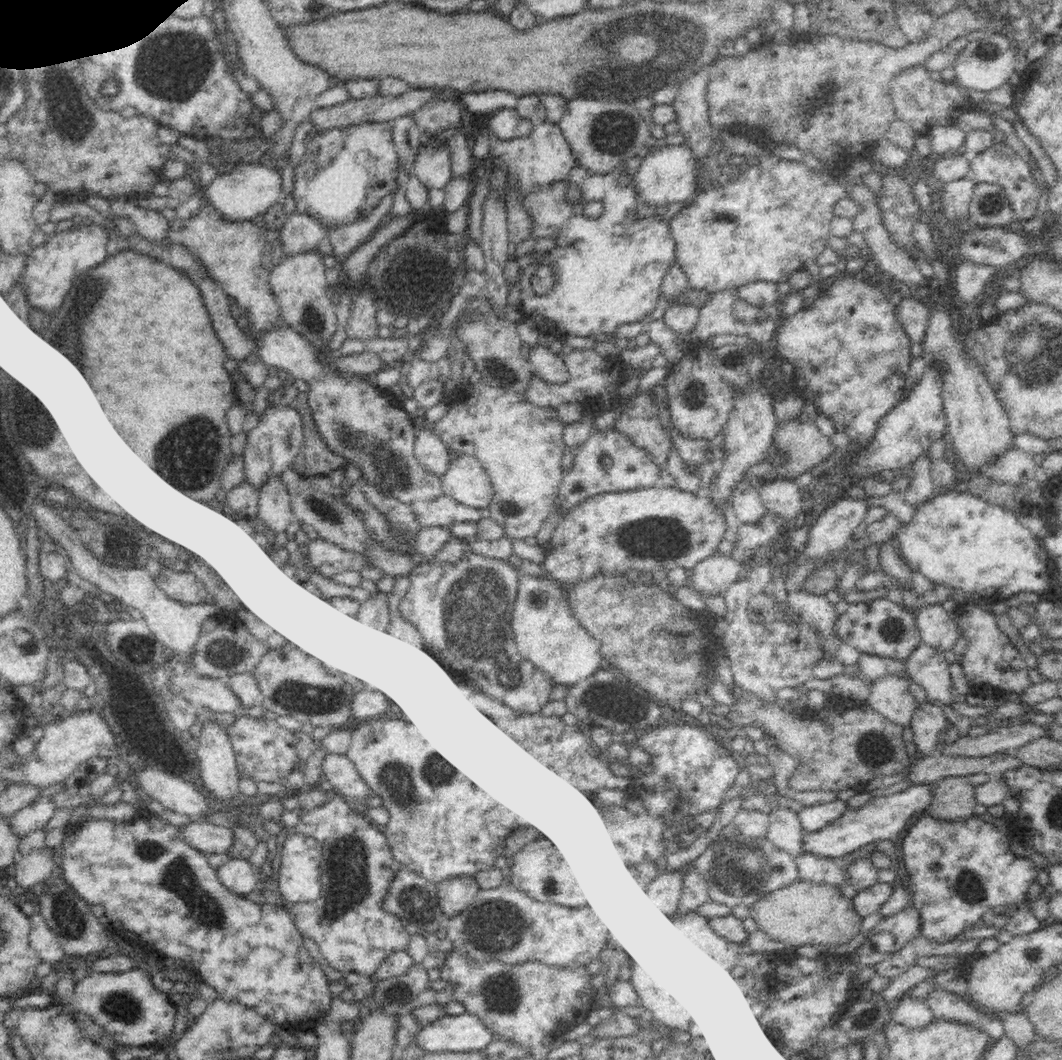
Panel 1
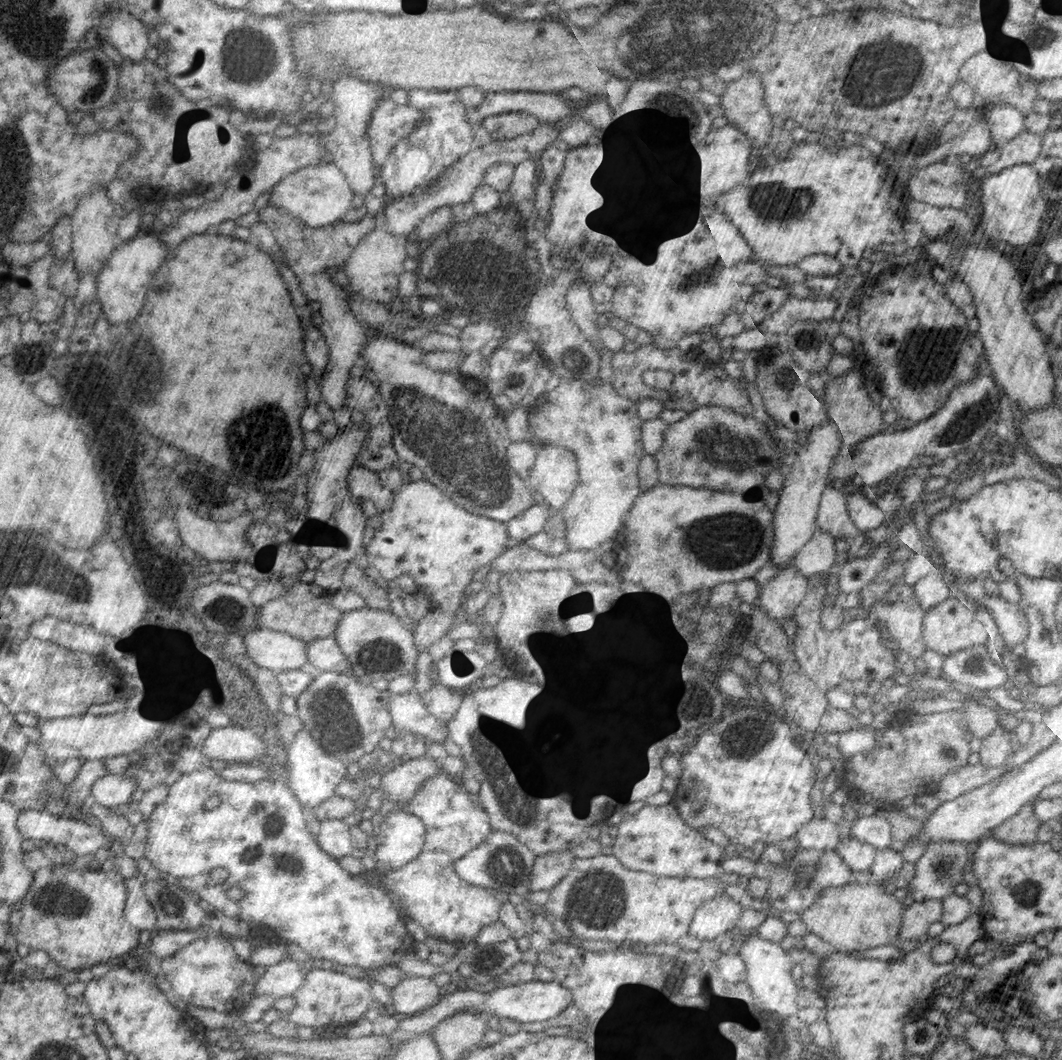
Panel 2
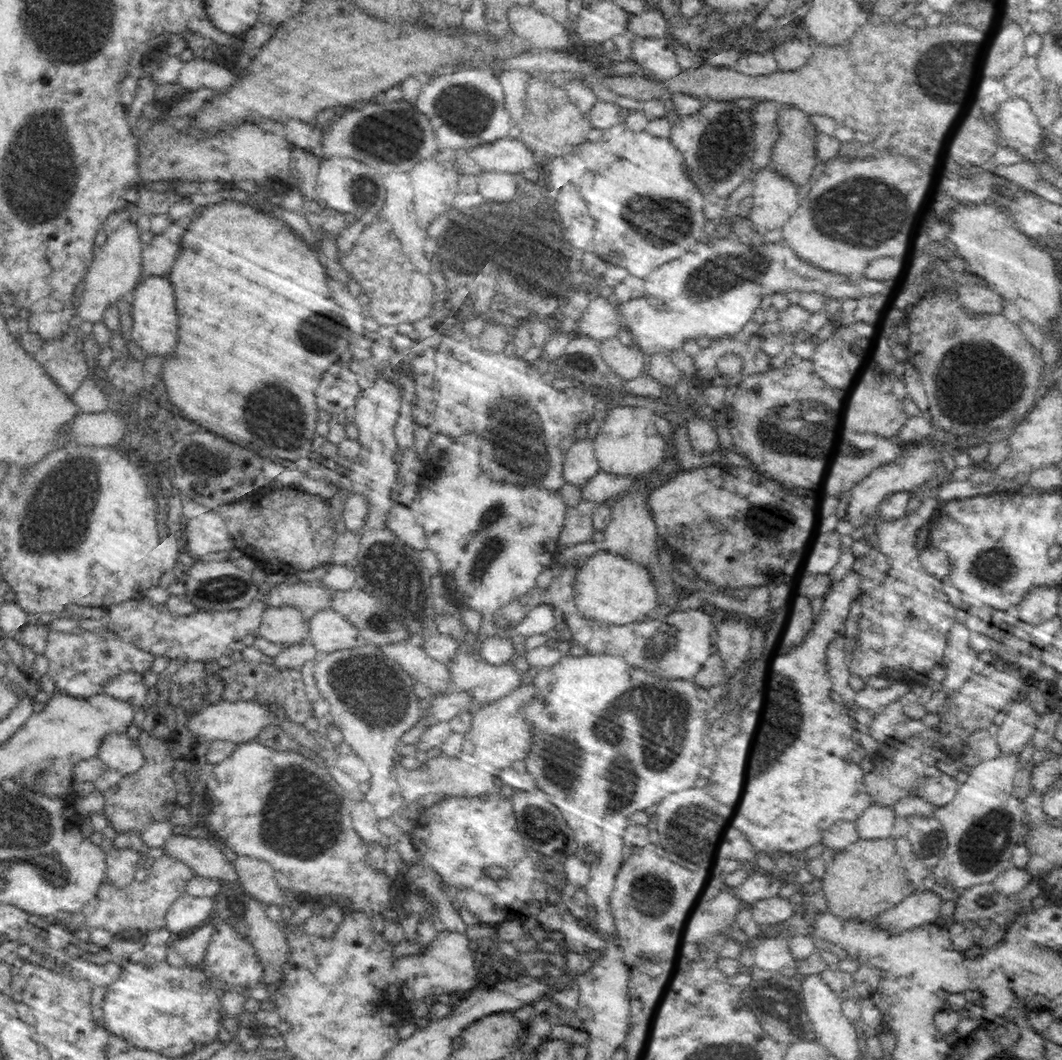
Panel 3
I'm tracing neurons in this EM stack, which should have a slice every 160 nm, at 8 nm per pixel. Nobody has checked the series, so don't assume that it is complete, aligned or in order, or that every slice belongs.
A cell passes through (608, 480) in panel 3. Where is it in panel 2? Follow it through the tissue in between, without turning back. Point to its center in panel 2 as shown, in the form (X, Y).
(530, 523)

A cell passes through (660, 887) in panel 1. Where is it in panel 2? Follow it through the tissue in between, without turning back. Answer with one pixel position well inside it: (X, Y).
(712, 918)

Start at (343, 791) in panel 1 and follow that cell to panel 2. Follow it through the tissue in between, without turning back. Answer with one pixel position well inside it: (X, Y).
(409, 714)

